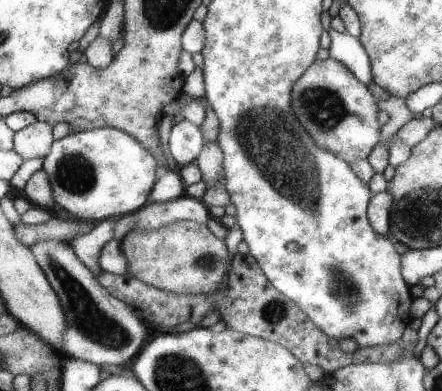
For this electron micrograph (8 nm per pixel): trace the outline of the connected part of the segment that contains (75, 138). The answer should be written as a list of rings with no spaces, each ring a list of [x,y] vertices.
[[[101,127],[83,132],[70,132],[60,140],[54,140],[43,157],[42,169],[48,174],[56,205],[78,220],[99,223],[119,219],[134,213],[150,201],[152,186],[156,183],[156,158],[128,132],[116,128]]]

